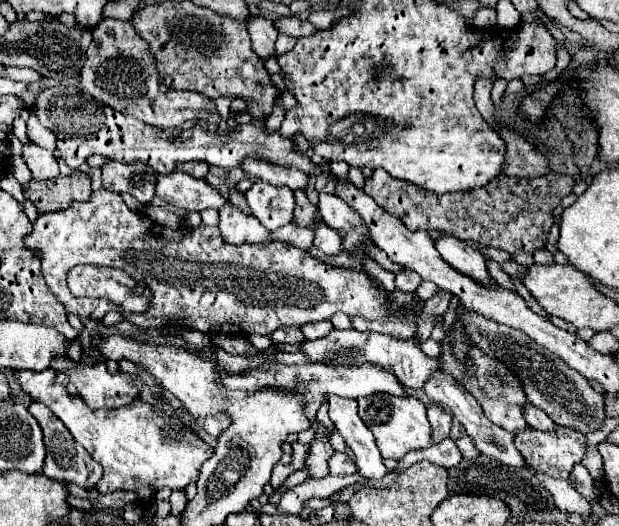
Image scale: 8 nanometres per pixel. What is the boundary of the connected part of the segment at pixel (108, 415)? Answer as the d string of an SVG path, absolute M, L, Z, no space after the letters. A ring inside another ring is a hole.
M52 370L16 372L16 380L32 400L46 404L66 424L76 442L84 448L94 448L90 456L104 468L104 474L96 484L100 494L126 490L138 494L140 504L144 504L146 494L152 498L160 488L184 490L190 482L196 482L200 466L214 454L214 448L198 438L190 426L174 416L172 422L166 420L162 412L148 402L134 400L118 410L92 412L80 396L70 396L64 384L56 382Z

